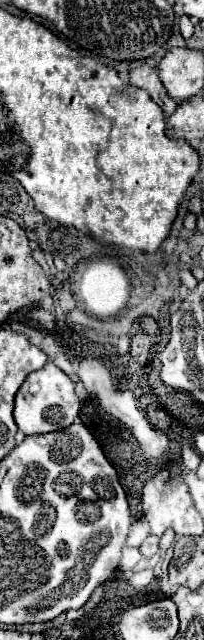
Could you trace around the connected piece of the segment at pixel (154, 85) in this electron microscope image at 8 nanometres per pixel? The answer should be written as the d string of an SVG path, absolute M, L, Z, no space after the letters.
M141 66L129 72L129 84L143 88L149 92L149 96L153 98L153 102L157 102L161 106L161 110L165 112L165 116L171 116L177 108L175 102L171 102L171 98L167 98L167 92L163 90L163 84L159 82L157 70L149 68L149 66Z

